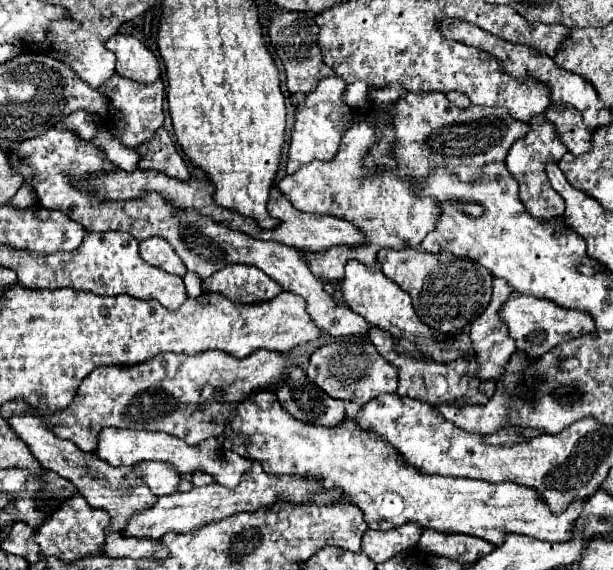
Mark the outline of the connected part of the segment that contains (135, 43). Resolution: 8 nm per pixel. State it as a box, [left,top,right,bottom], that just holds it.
[105,33,159,83]

